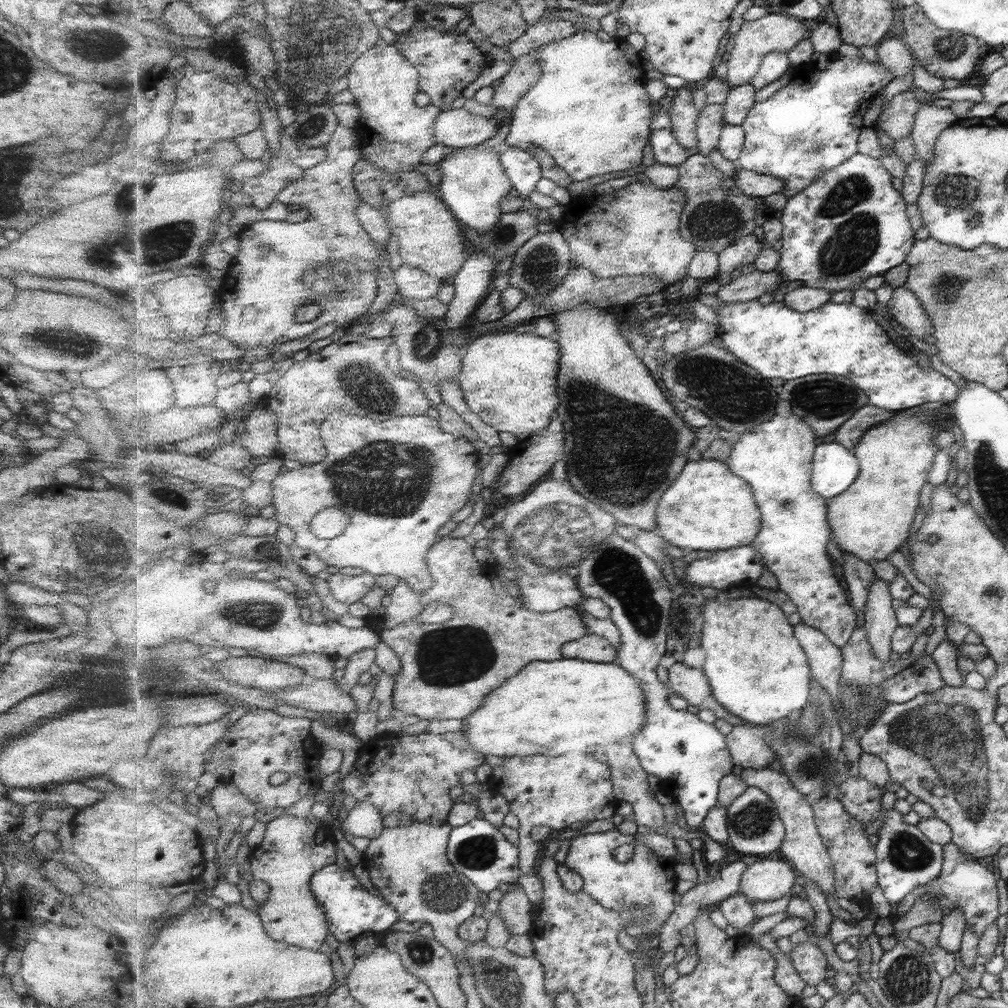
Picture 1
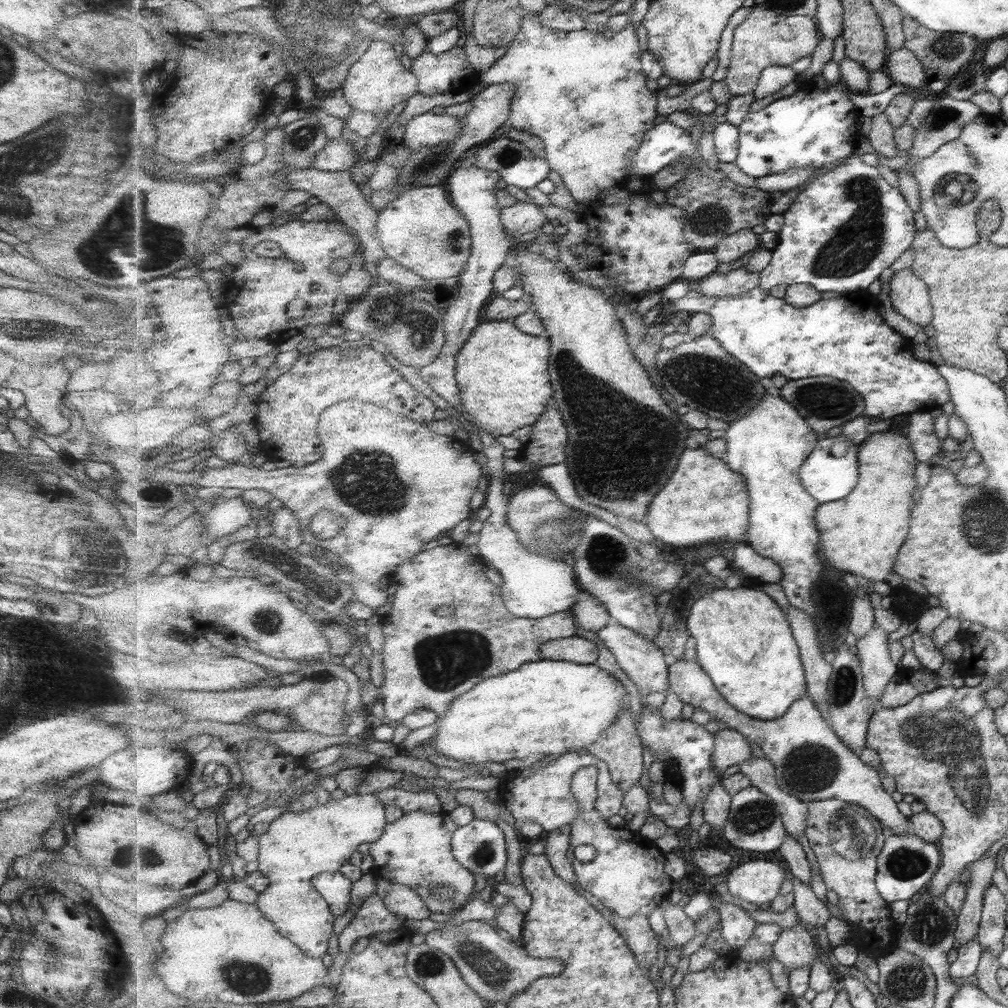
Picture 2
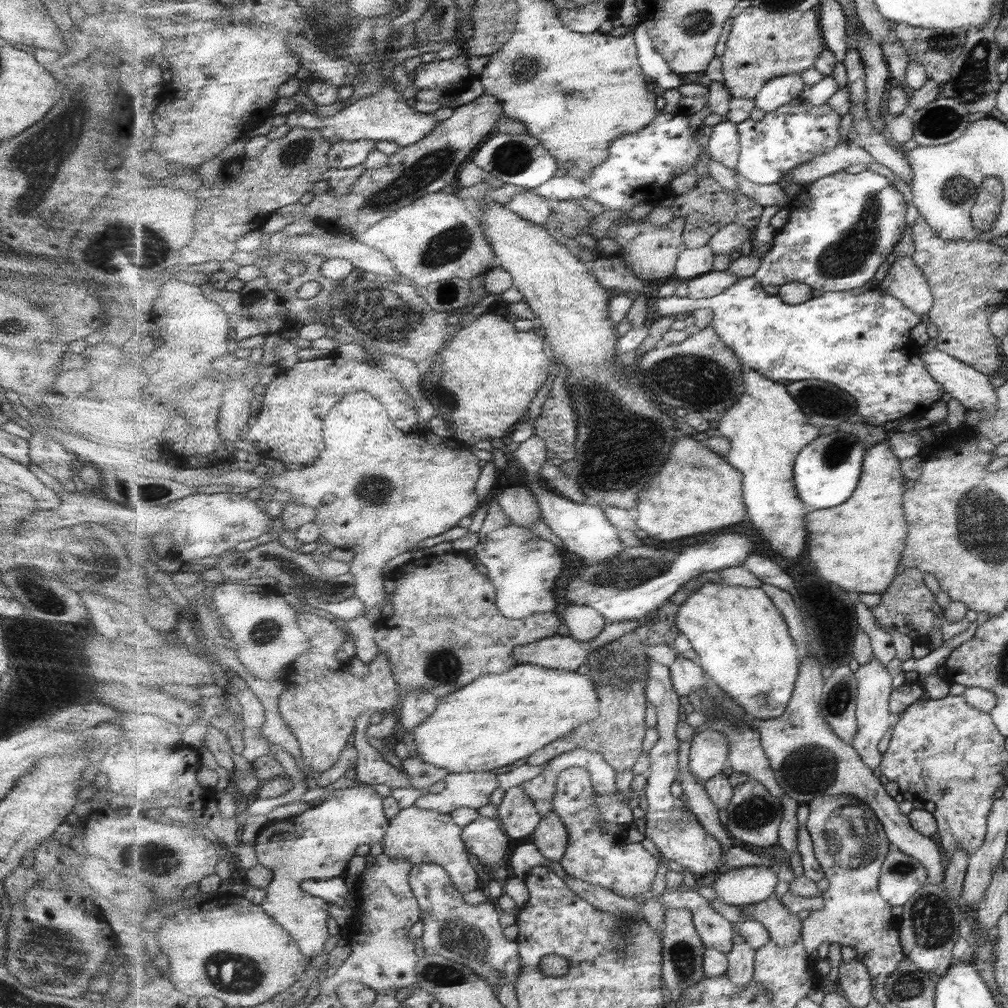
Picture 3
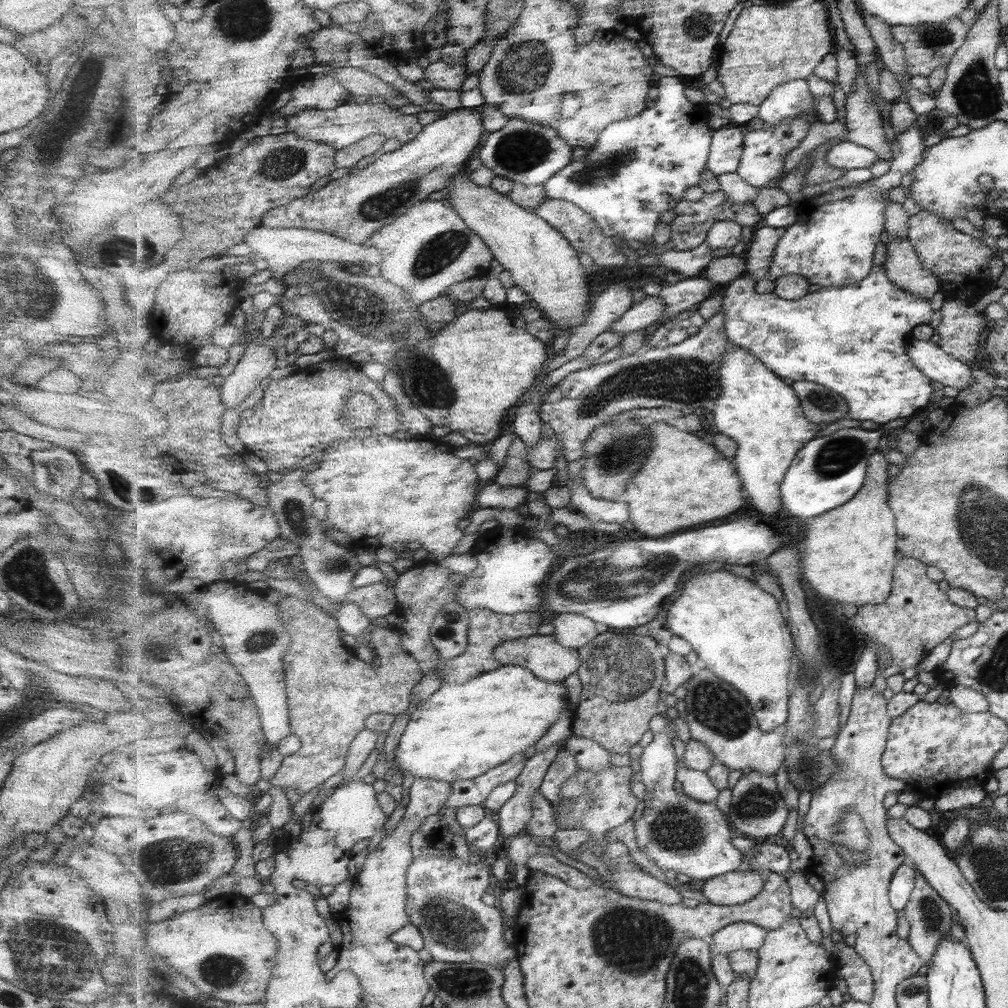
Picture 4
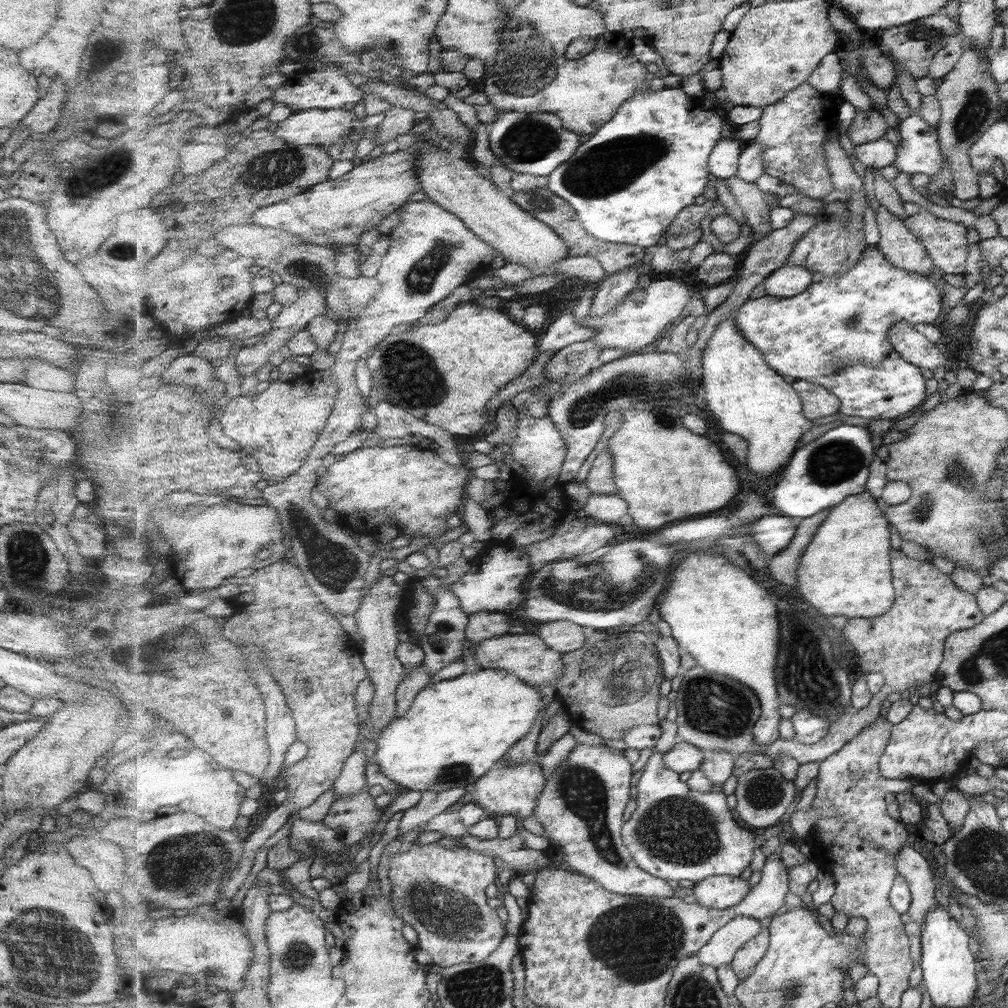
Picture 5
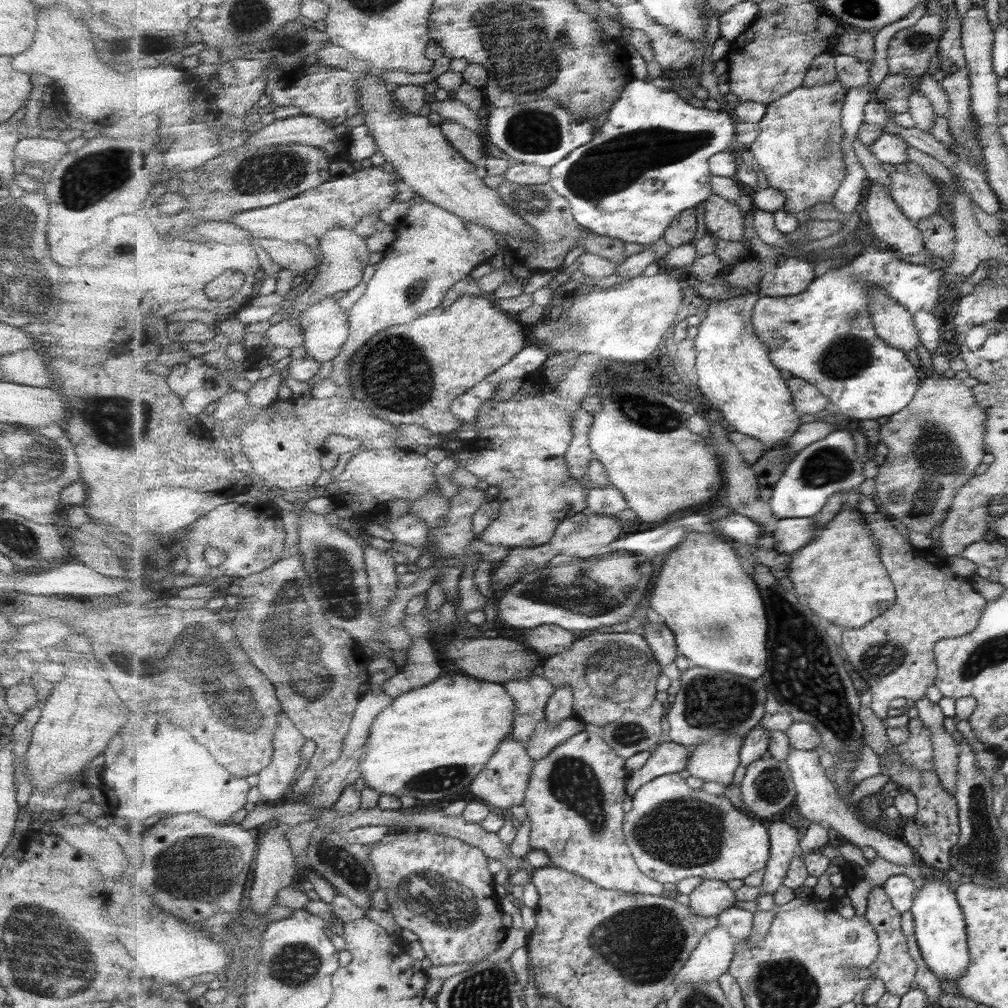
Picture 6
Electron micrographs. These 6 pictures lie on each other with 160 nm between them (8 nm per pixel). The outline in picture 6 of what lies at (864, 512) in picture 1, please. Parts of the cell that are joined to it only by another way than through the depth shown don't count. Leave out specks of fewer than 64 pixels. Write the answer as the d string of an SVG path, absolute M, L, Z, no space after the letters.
M848 505L828 524L819 530L819 534L807 546L800 548L793 554L785 572L792 581L795 594L807 600L819 616L825 617L833 625L842 628L863 628L869 622L880 617L886 610L896 605L896 584L892 581L888 568L884 565L880 555L880 542L872 535L864 519L864 513Z

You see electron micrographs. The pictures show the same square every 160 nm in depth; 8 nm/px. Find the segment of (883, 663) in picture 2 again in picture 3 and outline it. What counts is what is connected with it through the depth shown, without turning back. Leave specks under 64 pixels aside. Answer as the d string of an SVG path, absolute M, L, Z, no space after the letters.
M875 657L869 664L860 666L856 670L856 676L858 682L856 716L859 728L855 738L849 743L857 749L867 766L874 773L878 773L884 756L877 746L891 728L890 699L893 693L893 676L891 676L889 668L885 664L881 664L879 658Z

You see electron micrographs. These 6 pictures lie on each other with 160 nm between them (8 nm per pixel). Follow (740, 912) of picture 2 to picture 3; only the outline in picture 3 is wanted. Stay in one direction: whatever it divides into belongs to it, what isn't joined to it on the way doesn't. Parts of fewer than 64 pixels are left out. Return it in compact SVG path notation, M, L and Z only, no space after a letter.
M733 924L733 946L728 955L728 977L740 987L748 985L755 976L756 950L746 941Z

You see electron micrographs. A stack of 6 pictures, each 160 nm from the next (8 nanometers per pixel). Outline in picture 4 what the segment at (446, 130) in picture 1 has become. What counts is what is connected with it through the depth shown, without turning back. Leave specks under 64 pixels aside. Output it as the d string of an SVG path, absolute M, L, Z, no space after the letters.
M370 100L362 104L347 102L329 110L305 109L296 115L286 117L286 122L287 131L296 132L304 139L329 143L336 150L343 150L343 148L352 146L356 142L366 139L369 135L375 134L409 143L425 128L415 114L403 114L401 110L388 106L382 100Z

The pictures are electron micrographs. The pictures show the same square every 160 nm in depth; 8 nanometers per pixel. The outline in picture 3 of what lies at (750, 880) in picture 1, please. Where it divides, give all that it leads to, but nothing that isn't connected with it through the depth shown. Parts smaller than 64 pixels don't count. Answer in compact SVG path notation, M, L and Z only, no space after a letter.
M755 865L717 875L713 889L723 902L745 908L772 897L779 884L777 869Z

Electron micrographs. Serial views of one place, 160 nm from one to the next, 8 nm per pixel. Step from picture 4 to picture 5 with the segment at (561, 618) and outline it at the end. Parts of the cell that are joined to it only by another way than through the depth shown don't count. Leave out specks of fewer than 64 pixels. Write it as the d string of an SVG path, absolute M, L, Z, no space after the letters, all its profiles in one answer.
M570 620L546 622L537 629L537 636L548 648L563 654L583 649L590 634L585 626Z

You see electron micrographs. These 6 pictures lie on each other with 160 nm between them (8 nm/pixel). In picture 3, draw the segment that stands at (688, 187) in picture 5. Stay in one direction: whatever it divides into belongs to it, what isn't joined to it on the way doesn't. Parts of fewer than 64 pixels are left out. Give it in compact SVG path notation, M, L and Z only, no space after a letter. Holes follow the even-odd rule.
M644 22L637 24L633 32L636 34L640 65L644 73L651 78L653 85L670 89L684 84L681 75L671 70L667 59L656 49L651 32ZM675 112L669 113L669 116L659 114L656 120L643 130L616 138L609 149L609 159L595 167L595 171L587 177L554 177L545 185L539 186L535 190L536 194L553 203L569 199L589 199L601 204L604 210L619 210L623 214L639 202L674 198L670 188L671 181L687 172L687 169L695 167L703 152L703 148L695 142L695 137L693 138L689 122L675 122L675 116Z

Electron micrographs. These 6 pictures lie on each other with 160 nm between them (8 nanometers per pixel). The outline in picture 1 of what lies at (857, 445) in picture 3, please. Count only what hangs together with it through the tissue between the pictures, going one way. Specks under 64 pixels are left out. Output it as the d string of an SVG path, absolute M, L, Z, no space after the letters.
M832 441L829 444L819 442L814 454L813 488L825 498L833 498L844 493L860 476L860 459L853 449Z

